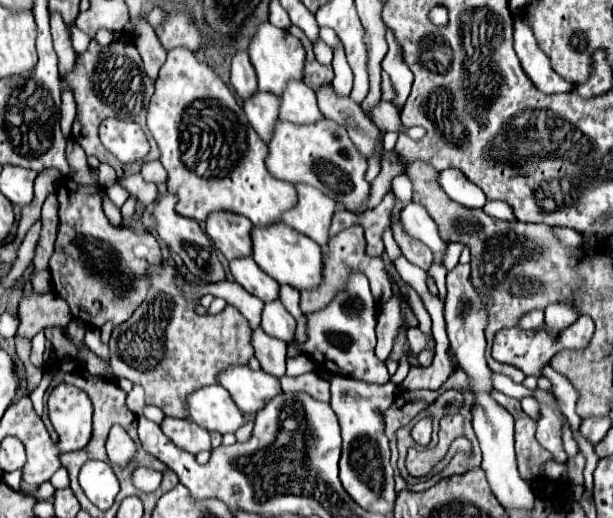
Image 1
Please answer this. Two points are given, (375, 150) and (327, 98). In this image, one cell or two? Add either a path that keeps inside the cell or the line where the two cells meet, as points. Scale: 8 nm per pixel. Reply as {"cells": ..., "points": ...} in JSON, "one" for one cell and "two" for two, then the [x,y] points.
{"cells":"one","points":[[377,142]]}

